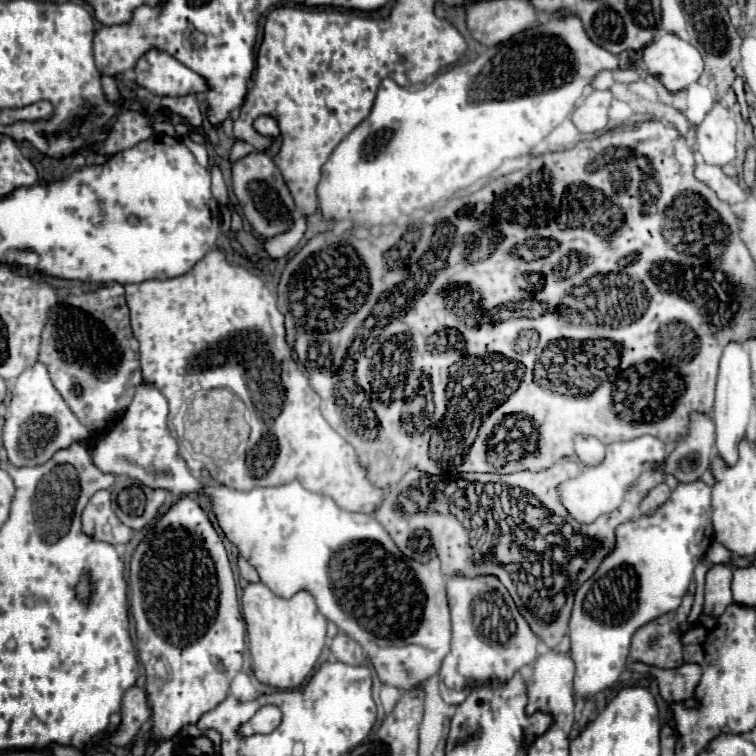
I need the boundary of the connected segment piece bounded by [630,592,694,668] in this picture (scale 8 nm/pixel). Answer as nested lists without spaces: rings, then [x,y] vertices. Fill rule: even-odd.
[[[688,592],[682,600],[682,604],[668,612],[668,614],[662,614],[658,616],[656,620],[644,624],[642,628],[636,630],[636,634],[632,636],[632,644],[630,644],[630,656],[632,656],[632,662],[642,662],[642,664],[648,664],[648,666],[654,666],[654,668],[678,668],[684,664],[682,660],[682,634],[686,634],[690,630],[690,624],[688,624],[688,614],[690,614],[690,608],[692,608],[692,602],[694,602],[694,594]]]

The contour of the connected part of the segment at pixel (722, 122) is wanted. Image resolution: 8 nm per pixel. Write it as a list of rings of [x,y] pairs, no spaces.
[[[716,104],[698,126],[698,152],[714,166],[726,166],[736,158],[736,122],[722,104]]]

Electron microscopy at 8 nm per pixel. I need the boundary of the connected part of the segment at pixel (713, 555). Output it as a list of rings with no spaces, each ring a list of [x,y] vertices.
[[[712,542],[710,544],[710,548],[708,548],[708,552],[706,552],[706,560],[708,562],[726,562],[726,560],[730,560],[732,558],[732,552],[728,552],[722,544],[718,544],[718,542]]]

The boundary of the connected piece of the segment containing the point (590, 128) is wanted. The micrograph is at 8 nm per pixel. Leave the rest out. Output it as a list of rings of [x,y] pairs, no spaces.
[[[592,90],[584,104],[578,106],[572,114],[572,122],[576,124],[576,128],[584,134],[594,134],[606,128],[608,124],[608,110],[610,110],[610,102],[612,102],[612,92],[610,90]]]

